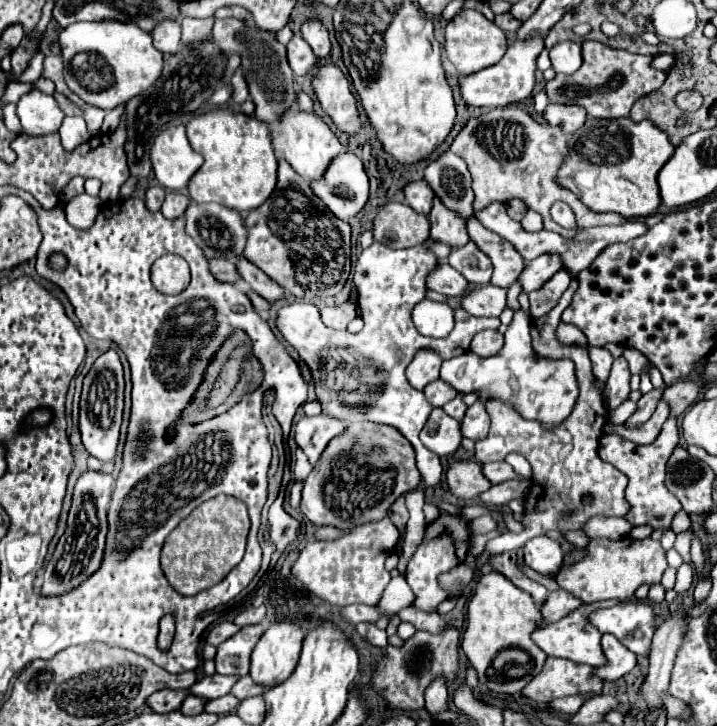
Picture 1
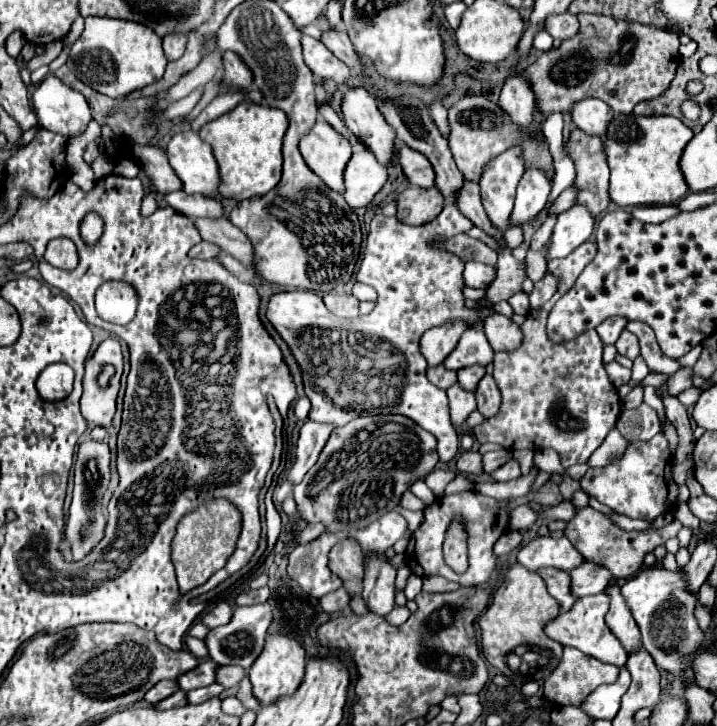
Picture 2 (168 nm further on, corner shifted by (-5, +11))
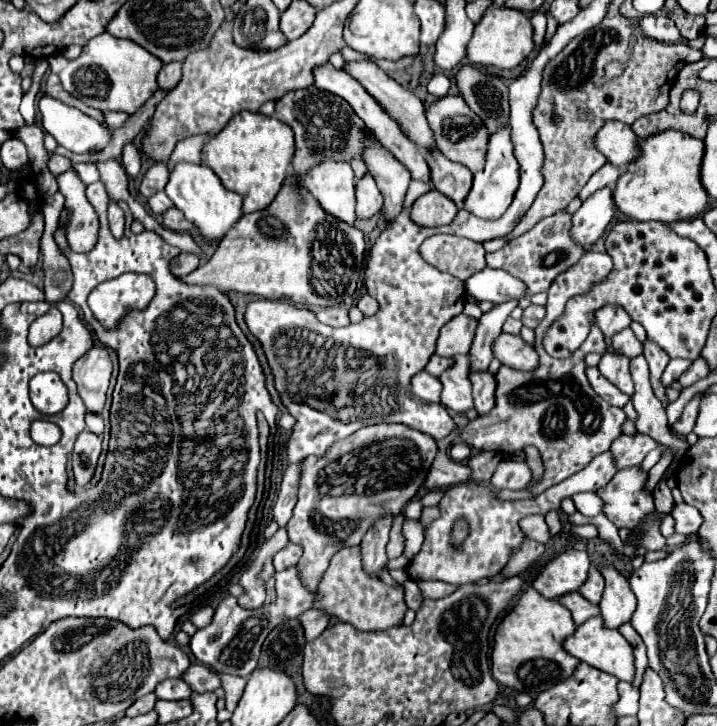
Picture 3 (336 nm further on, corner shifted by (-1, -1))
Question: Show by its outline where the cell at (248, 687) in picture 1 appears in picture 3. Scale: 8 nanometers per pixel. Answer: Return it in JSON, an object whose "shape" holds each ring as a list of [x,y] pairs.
{"shape":[[[191,664],[181,678],[189,684],[189,688],[193,692],[209,692],[209,690],[217,690],[221,686],[219,676],[201,664]]]}

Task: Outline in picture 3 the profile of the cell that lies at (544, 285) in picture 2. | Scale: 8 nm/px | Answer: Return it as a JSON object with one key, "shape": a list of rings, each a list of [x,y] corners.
{"shape":[[[527,306],[525,310],[523,310],[523,316],[521,316],[521,322],[523,322],[523,326],[527,326],[527,328],[537,328],[537,324],[543,320],[543,316],[545,316],[545,306]]]}

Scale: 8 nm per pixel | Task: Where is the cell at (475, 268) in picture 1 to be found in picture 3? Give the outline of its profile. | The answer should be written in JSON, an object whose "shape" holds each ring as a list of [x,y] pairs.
{"shape":[[[437,234],[425,240],[421,246],[421,256],[437,270],[463,282],[485,268],[485,250],[479,242],[449,234]]]}

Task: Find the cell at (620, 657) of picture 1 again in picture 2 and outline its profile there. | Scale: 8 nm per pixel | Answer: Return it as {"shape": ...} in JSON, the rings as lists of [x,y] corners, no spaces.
{"shape":[[[611,586],[605,590],[605,594],[609,594],[609,598],[611,598],[611,608],[605,616],[605,622],[607,622],[609,630],[619,638],[623,648],[631,654],[631,652],[635,652],[635,648],[641,646],[639,628],[637,628],[635,620],[631,618],[631,612],[621,596],[621,590],[617,586]]]}

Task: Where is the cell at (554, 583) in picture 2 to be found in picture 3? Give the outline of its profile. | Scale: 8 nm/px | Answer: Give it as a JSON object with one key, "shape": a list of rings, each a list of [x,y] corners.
{"shape":[[[571,592],[571,594],[563,596],[563,598],[559,598],[559,602],[561,602],[565,608],[569,608],[569,612],[573,614],[573,620],[575,620],[577,626],[581,626],[585,620],[589,620],[589,618],[601,614],[601,612],[599,612],[599,606],[587,602],[579,592]]]}

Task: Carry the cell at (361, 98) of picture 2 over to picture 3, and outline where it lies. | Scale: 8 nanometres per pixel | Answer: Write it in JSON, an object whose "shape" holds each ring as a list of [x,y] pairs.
{"shape":[[[371,144],[371,148],[367,148],[363,160],[365,160],[371,176],[375,178],[379,190],[385,196],[383,216],[385,216],[385,222],[389,224],[403,210],[403,200],[405,200],[411,176],[407,172],[407,168],[379,144],[375,144],[375,146]]]}

